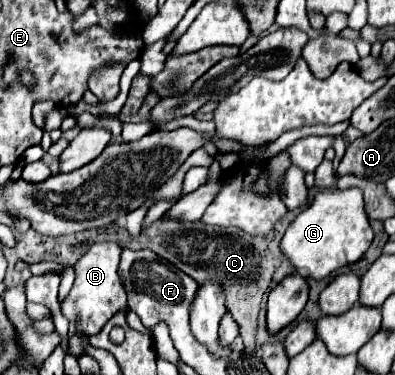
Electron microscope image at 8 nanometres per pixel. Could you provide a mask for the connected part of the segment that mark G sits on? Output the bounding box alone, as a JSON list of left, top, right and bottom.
[281,188,373,280]

